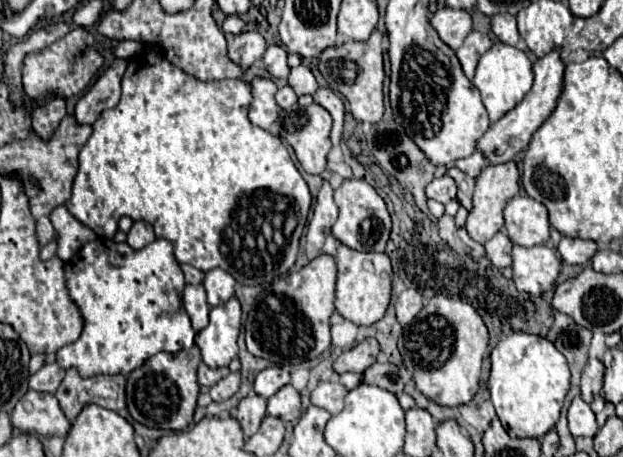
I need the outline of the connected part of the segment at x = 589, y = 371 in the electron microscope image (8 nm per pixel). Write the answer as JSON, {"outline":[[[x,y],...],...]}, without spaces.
{"outline":[[[591,357],[583,369],[583,375],[581,375],[581,397],[591,403],[595,395],[601,393],[603,389],[603,373],[605,373],[605,367],[599,359]]]}

